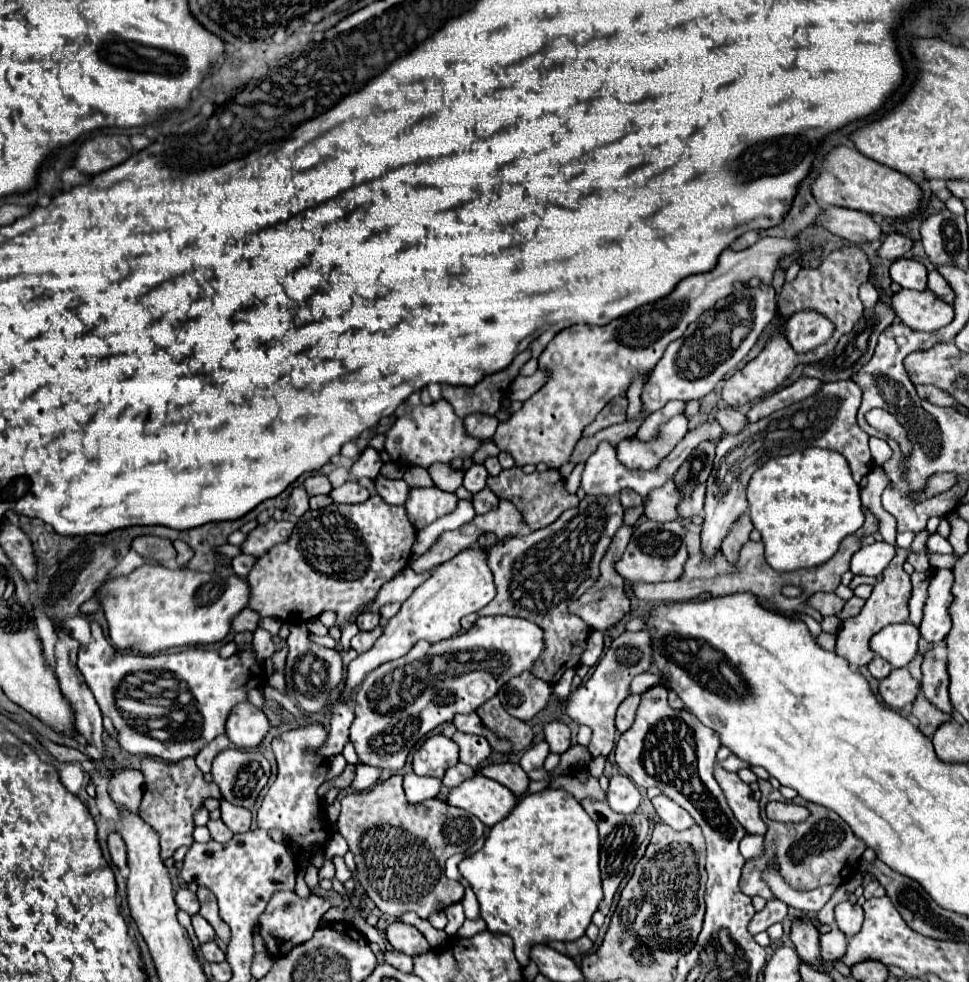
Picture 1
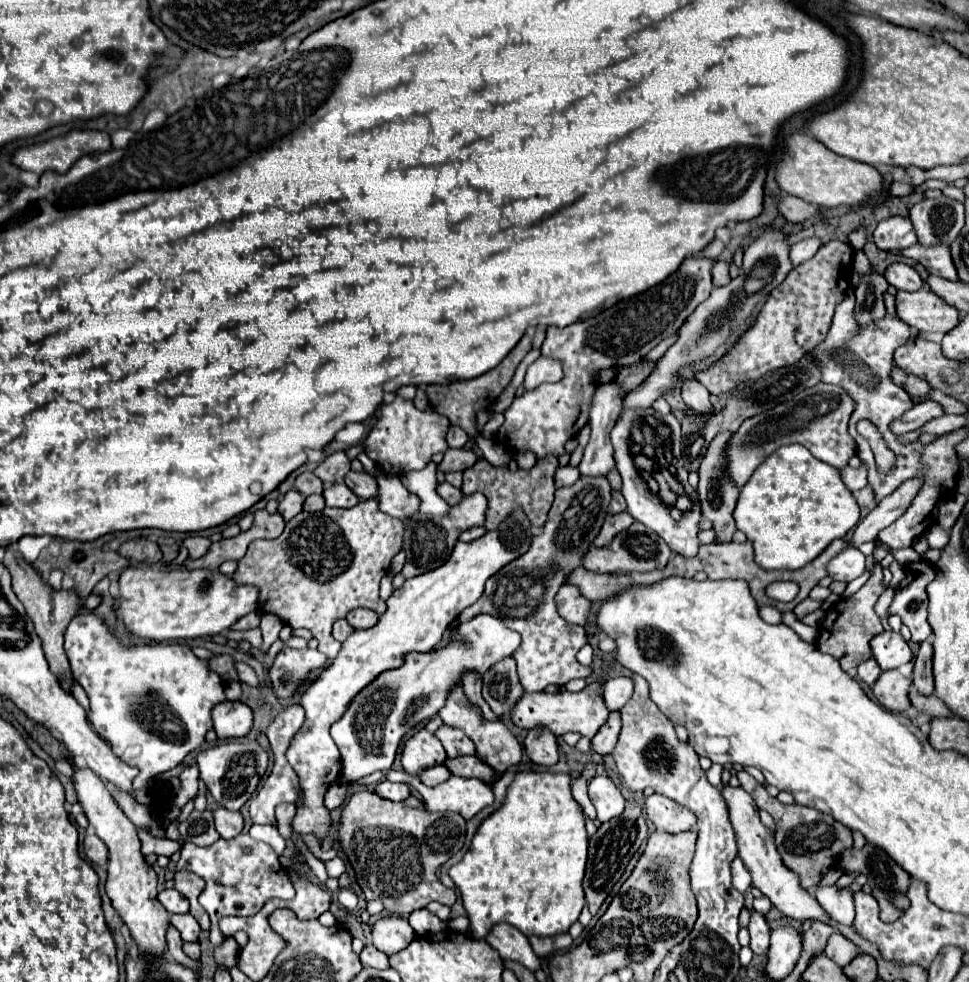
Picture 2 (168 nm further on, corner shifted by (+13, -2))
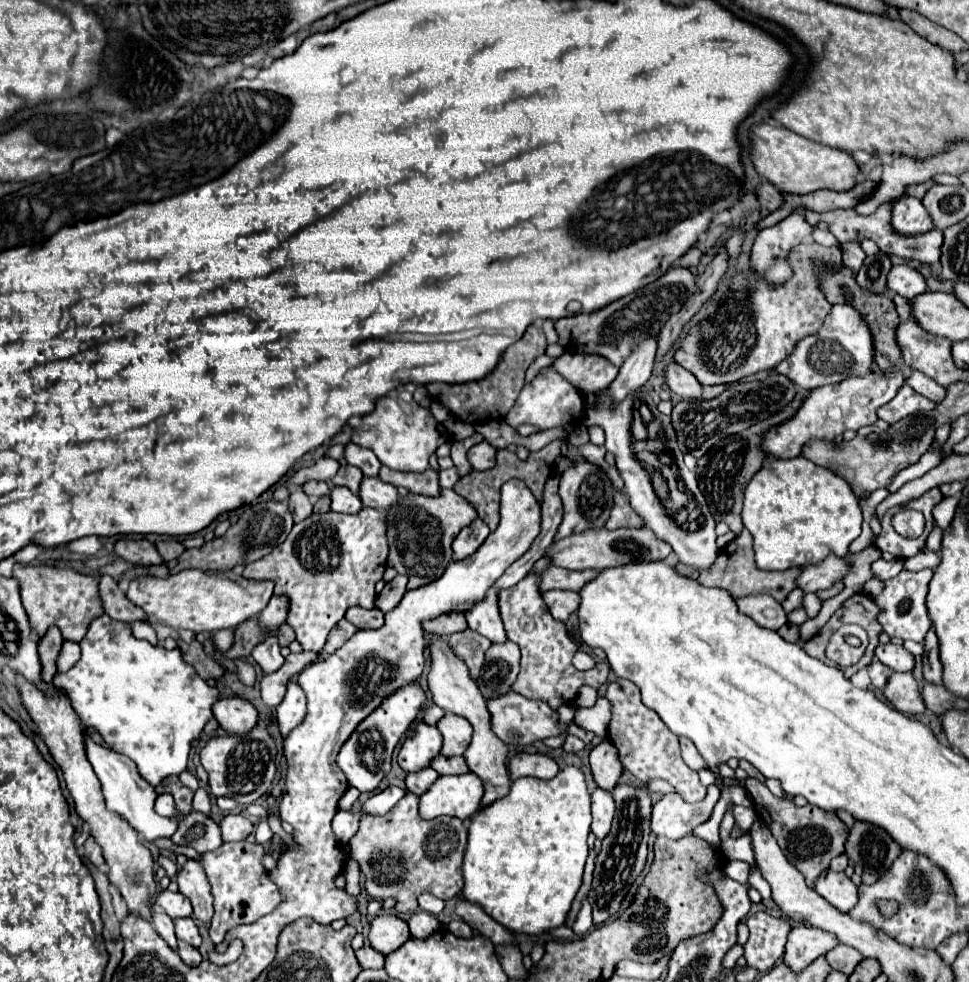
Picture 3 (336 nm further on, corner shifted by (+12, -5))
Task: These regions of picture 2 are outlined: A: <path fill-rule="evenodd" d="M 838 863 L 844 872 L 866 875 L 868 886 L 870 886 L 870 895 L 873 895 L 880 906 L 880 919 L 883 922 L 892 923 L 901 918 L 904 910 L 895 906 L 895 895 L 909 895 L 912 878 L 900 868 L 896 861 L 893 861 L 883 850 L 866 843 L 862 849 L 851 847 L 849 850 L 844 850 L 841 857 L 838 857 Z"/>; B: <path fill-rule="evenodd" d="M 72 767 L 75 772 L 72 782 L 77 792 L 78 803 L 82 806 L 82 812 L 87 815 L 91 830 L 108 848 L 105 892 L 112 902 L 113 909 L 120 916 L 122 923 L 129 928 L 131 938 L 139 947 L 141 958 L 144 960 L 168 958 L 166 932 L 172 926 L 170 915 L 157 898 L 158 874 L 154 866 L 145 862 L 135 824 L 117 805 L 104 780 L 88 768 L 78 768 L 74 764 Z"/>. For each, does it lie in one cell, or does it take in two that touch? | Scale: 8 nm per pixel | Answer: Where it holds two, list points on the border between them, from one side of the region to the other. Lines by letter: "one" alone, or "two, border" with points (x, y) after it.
A: one
B: one

